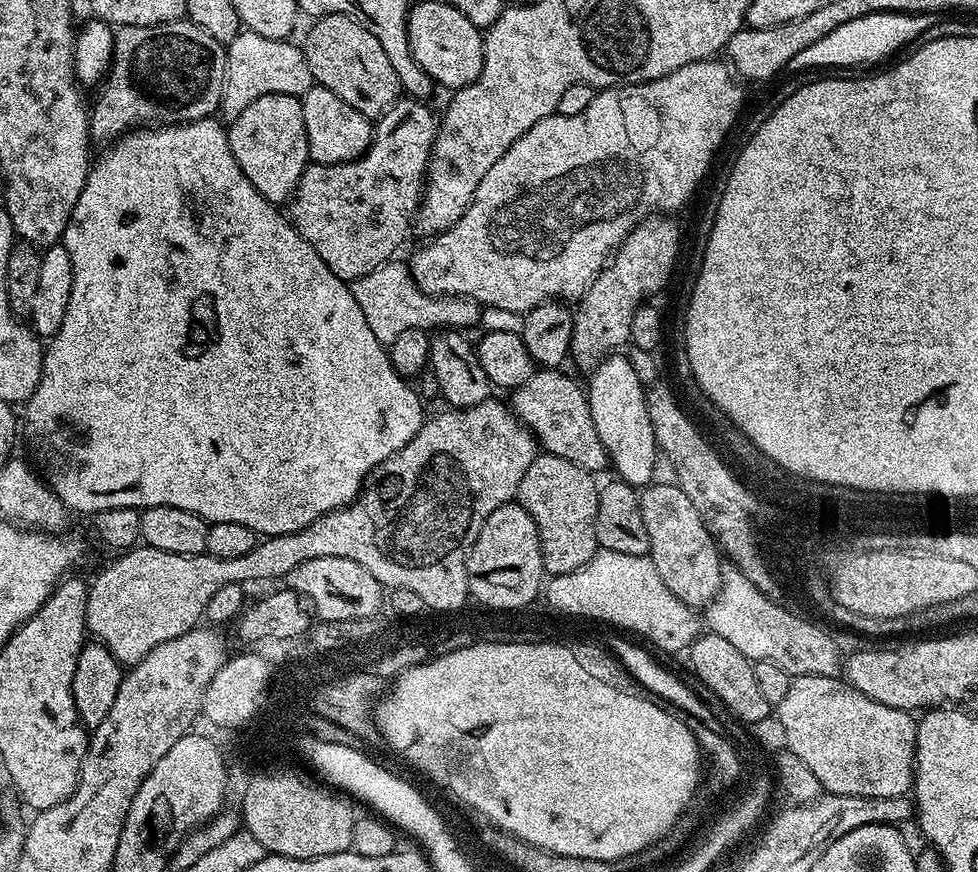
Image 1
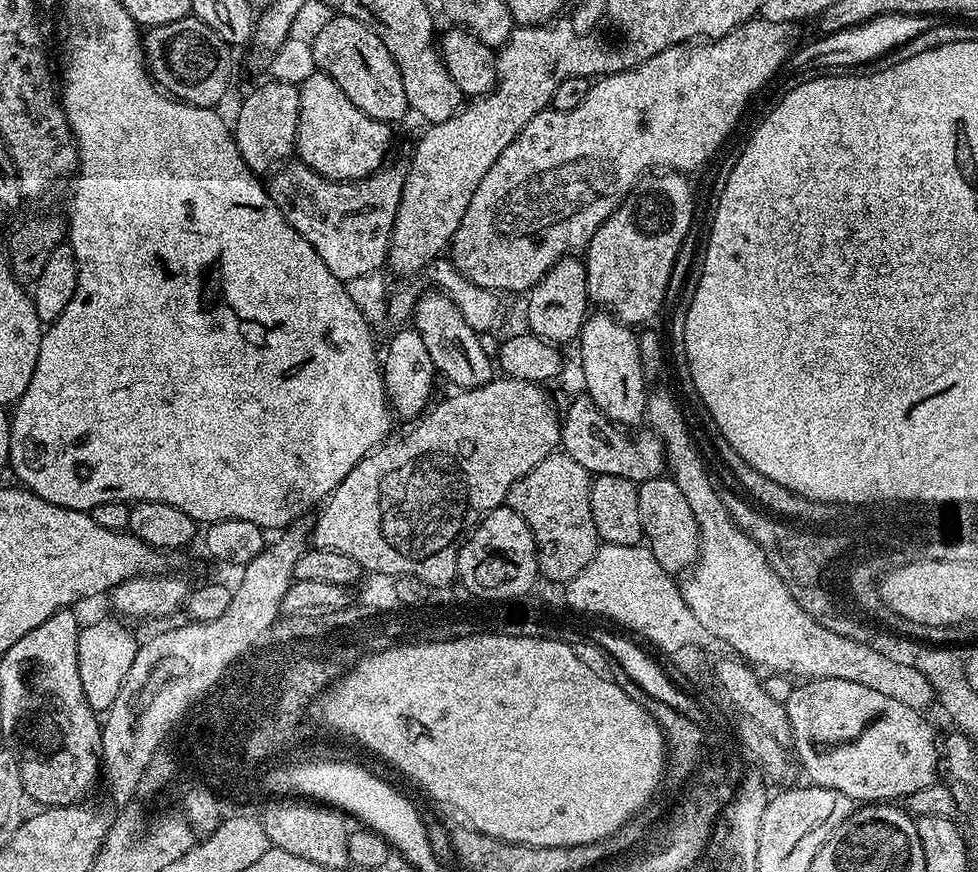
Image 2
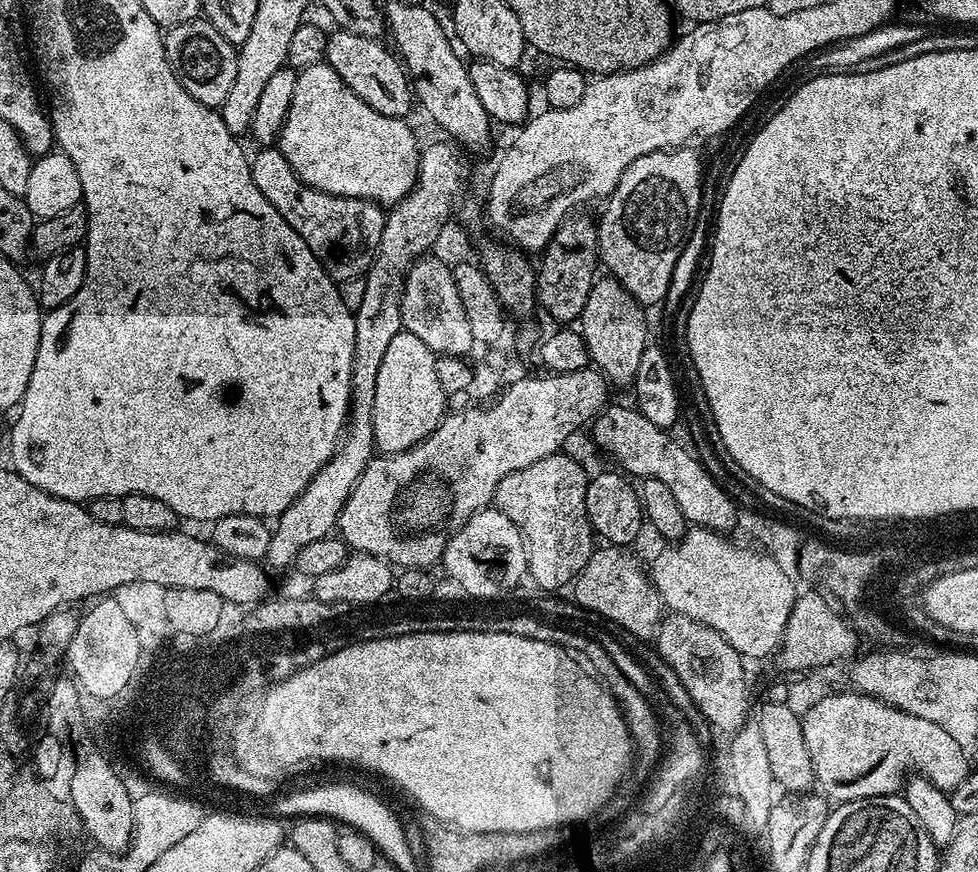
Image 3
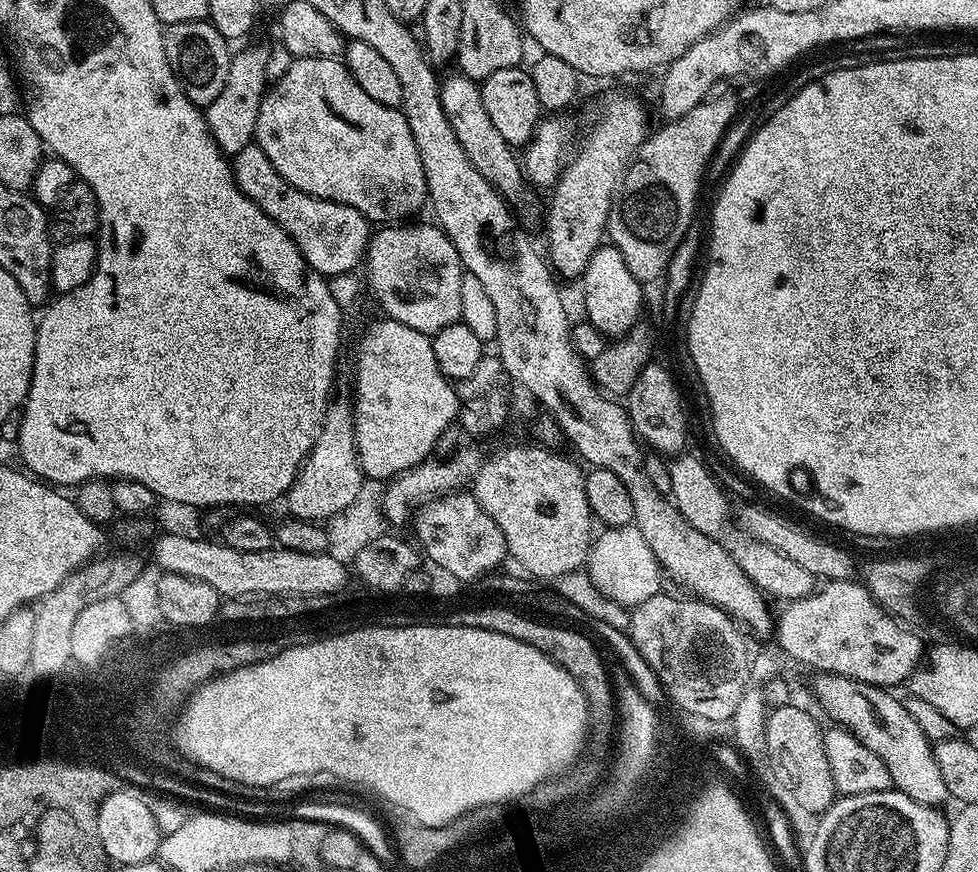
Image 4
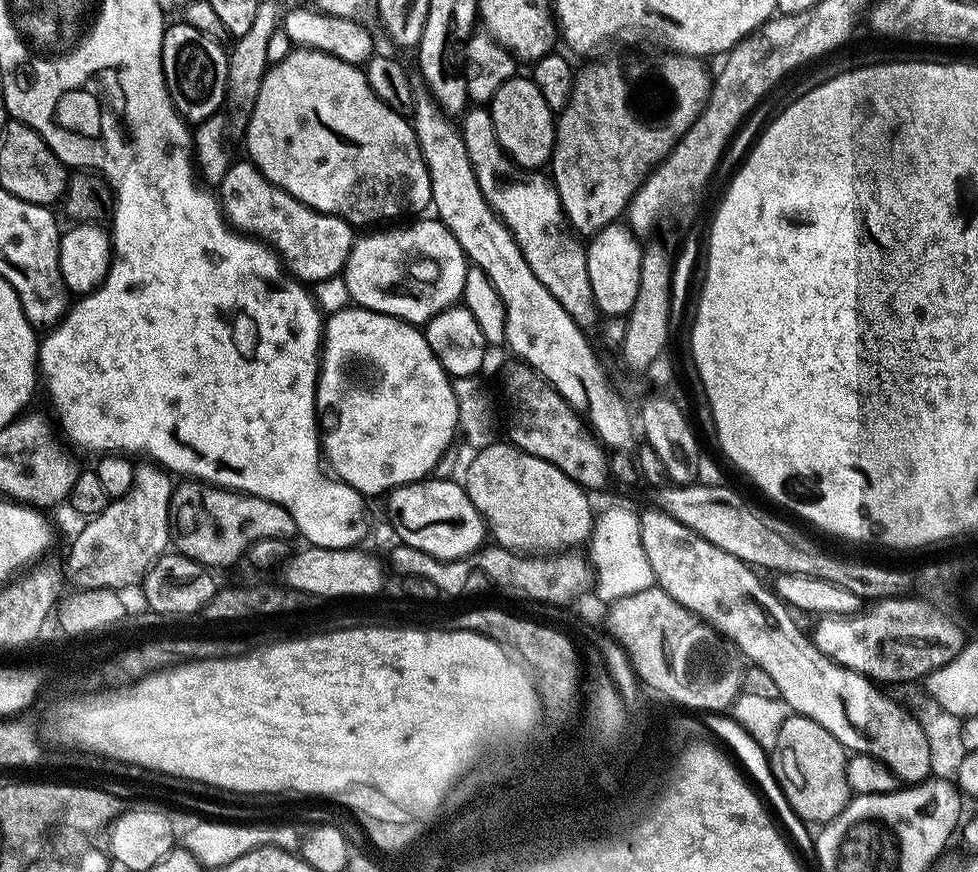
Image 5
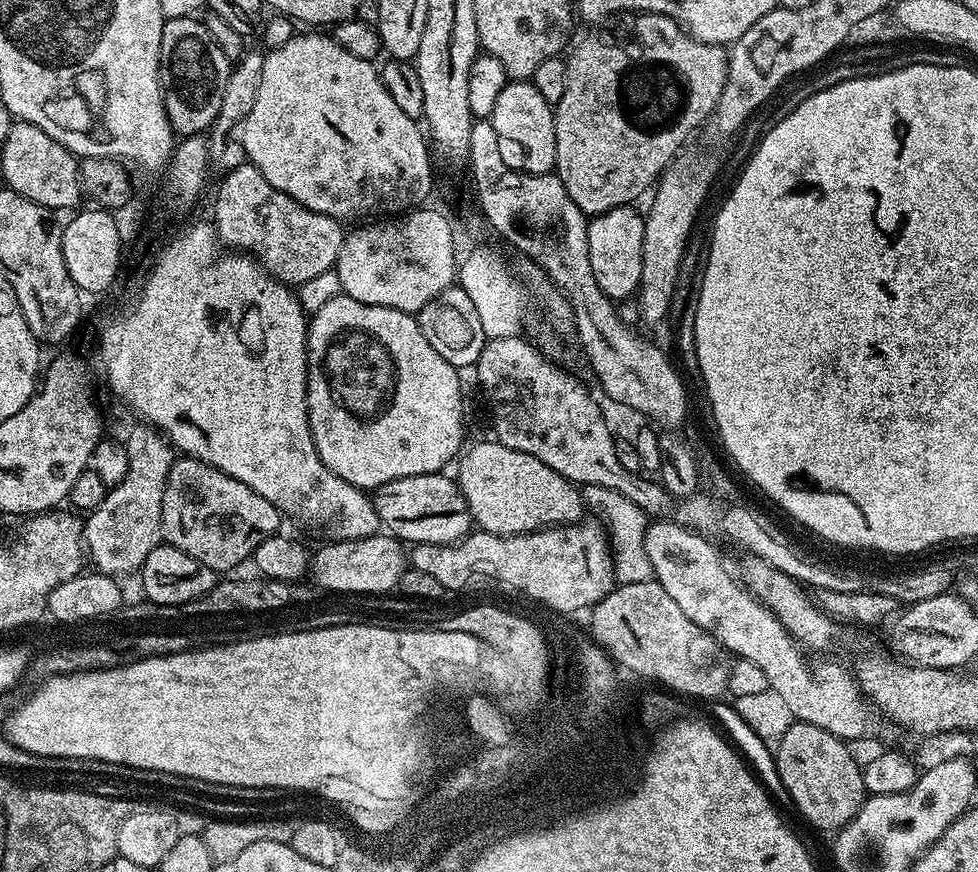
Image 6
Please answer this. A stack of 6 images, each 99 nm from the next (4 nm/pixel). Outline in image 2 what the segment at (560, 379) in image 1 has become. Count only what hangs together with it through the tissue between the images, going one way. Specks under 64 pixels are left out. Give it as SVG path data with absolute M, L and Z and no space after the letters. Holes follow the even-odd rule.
M579 394L572 400L568 409L563 409L560 425L560 442L578 466L582 466L593 477L617 475L639 482L663 476L666 472L664 443L659 437L648 431L637 431L637 436L627 436L625 429L606 418L598 406L586 394Z

